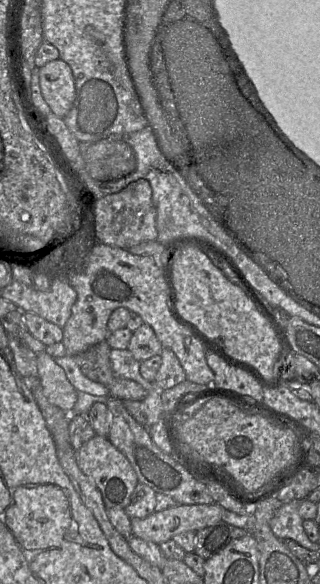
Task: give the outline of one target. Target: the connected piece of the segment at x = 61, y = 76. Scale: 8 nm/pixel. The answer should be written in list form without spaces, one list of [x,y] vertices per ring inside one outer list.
[[[60,58],[46,63],[40,68],[40,87],[51,111],[64,118],[72,109],[76,96],[71,67]]]

